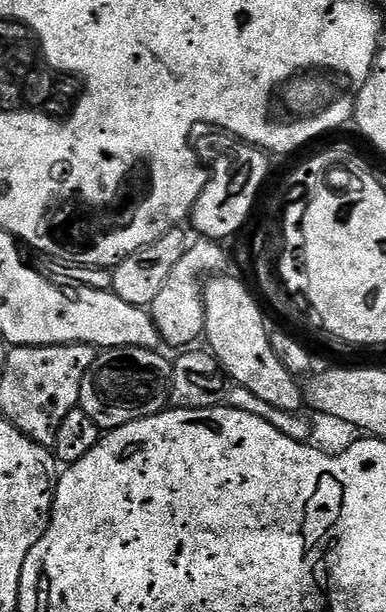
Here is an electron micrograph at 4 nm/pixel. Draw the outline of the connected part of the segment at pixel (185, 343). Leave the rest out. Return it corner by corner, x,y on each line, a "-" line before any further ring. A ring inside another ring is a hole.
197,239
194,245
192,242
186,248
183,259
175,263
171,275
167,275
167,280
163,282
159,295
155,295
151,306
153,322
162,342
166,346
174,345
174,350
181,351
186,347
196,346
202,340
205,331
203,279
226,272
225,253
217,245
220,244
213,239

